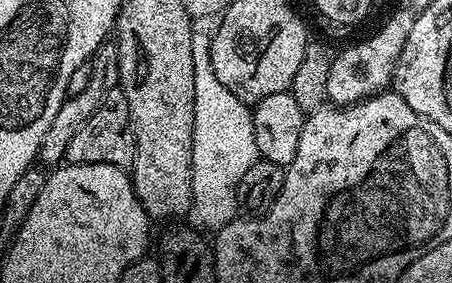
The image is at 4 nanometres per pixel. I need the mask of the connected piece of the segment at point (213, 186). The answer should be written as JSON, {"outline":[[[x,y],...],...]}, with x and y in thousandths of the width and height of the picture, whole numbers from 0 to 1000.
{"outline":[[[436,110],[414,163],[427,233],[427,739],[462,739],[465,774],[491,799],[504,795],[527,763],[529,633],[546,618],[546,601],[573,565],[573,544],[564,505],[558,382],[511,322],[502,322],[502,307],[493,307],[485,279],[476,279],[462,205],[462,148],[465,134],[456,120],[451,131],[445,110]]]}

